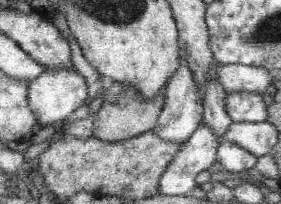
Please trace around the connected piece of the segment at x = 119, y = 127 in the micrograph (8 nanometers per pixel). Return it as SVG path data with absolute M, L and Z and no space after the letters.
M117 80L109 81L106 85L106 90L103 92L102 106L97 112L98 122L96 122L96 132L94 132L94 137L101 139L102 141L119 142L127 140L128 138L133 138L134 136L139 136L148 130L153 130L158 124L159 116L165 103L167 84L168 82L156 92L156 96L145 98L145 96L142 96L138 92L138 89L133 86L133 84L129 84L128 82L118 82Z

